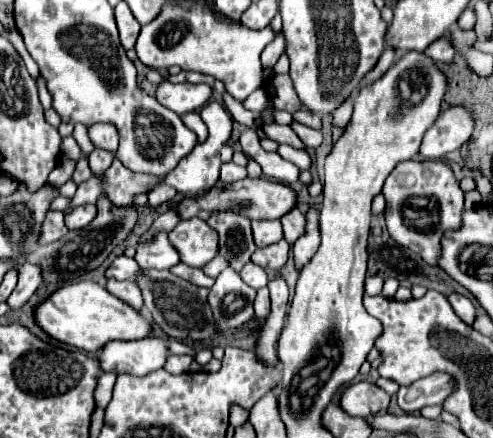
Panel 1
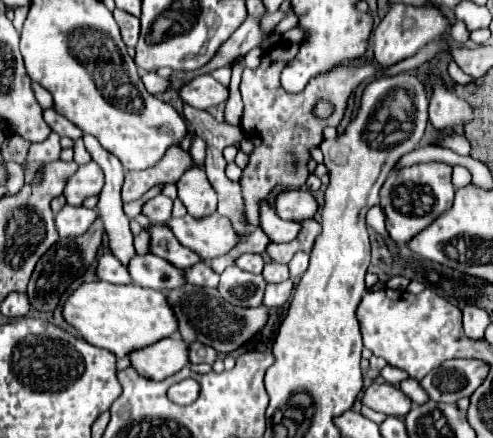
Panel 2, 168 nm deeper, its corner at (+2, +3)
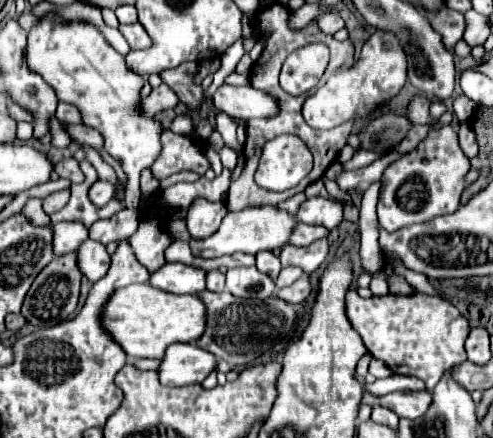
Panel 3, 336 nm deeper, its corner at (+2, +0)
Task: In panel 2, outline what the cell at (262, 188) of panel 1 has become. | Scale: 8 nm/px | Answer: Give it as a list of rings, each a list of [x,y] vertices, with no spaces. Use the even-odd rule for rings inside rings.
[[[288,190],[276,196],[274,200],[276,206],[276,214],[284,220],[308,220],[314,218],[314,214],[318,212],[318,202],[314,200],[314,196],[308,190]]]

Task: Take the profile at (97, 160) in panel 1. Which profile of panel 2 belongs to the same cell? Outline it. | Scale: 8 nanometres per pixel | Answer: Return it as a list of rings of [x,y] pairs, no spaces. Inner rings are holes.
[[[90,162],[78,168],[78,172],[70,178],[64,196],[70,204],[74,206],[82,206],[82,202],[90,196],[98,196],[102,190],[102,170],[98,168],[98,164]]]

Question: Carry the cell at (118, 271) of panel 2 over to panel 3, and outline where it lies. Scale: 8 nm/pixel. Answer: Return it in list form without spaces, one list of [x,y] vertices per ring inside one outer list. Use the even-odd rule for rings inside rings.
[[[86,239],[86,243],[82,243],[78,249],[78,267],[88,277],[88,281],[96,283],[102,279],[110,269],[110,255],[106,253],[106,247],[98,241]]]

